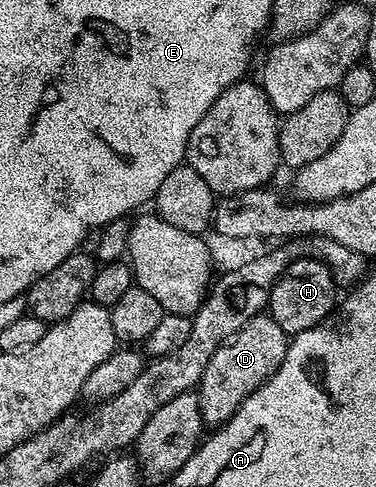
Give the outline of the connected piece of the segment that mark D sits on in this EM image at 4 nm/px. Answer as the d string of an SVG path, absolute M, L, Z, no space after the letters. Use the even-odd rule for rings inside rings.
M260 314L245 322L209 357L209 366L199 379L197 391L204 425L222 426L254 392L281 366L289 338L269 314Z

